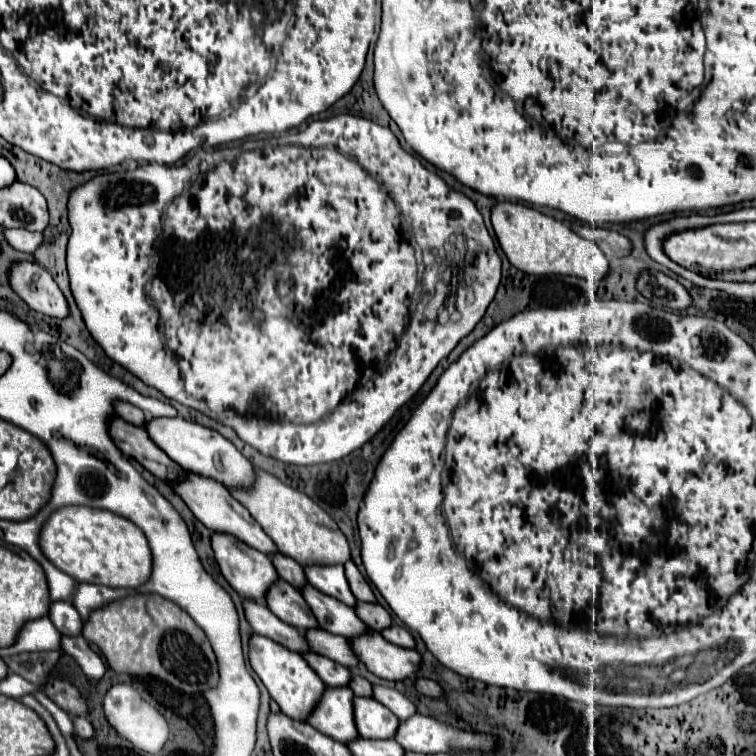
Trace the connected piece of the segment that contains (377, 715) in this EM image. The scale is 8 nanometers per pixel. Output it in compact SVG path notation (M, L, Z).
M354 696L354 720L358 734L362 738L394 738L398 728L398 718L374 698Z

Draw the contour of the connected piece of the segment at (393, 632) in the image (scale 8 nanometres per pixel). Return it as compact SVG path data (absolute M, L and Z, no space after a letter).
M392 624L390 628L384 628L380 634L382 634L386 640L390 640L392 644L396 644L396 646L402 646L402 648L414 648L414 638L412 638L410 632L408 632L406 628L402 628L402 626Z

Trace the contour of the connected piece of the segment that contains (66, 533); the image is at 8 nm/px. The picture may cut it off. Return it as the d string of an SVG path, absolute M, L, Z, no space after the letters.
M62 506L44 522L38 540L42 554L76 582L112 588L138 588L150 576L150 548L142 530L130 520L90 506Z

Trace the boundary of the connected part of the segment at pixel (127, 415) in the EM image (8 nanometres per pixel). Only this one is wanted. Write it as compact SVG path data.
M114 400L114 412L118 416L122 416L126 422L130 424L136 424L136 426L142 426L146 422L146 416L140 408L128 404L128 402L122 402L122 400Z

